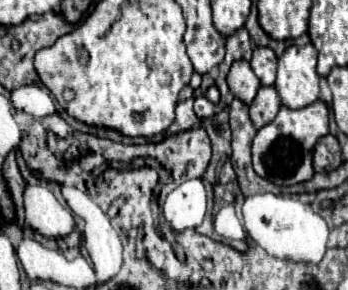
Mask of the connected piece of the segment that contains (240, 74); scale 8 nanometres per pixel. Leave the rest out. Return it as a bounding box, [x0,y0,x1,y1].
[227,59,261,103]

